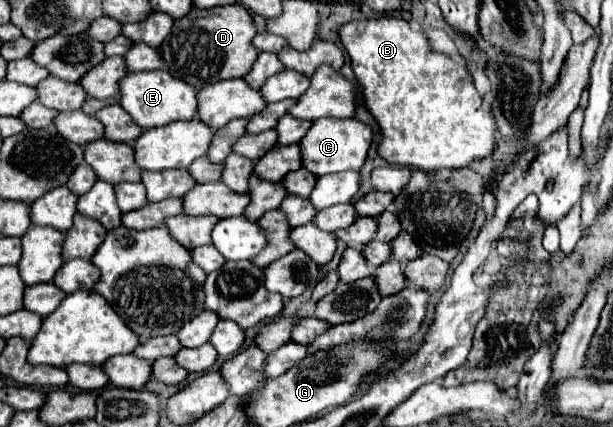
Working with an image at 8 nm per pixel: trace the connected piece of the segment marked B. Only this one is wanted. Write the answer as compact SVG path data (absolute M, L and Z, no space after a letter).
M381 17L349 21L341 25L339 39L351 59L351 69L361 85L363 103L381 129L381 141L377 153L391 165L415 167L419 171L433 169L457 169L465 167L479 157L489 157L495 149L495 117L483 111L483 97L467 81L465 65L455 63L449 55L435 53L427 45L427 37L421 31L413 31L405 19Z

